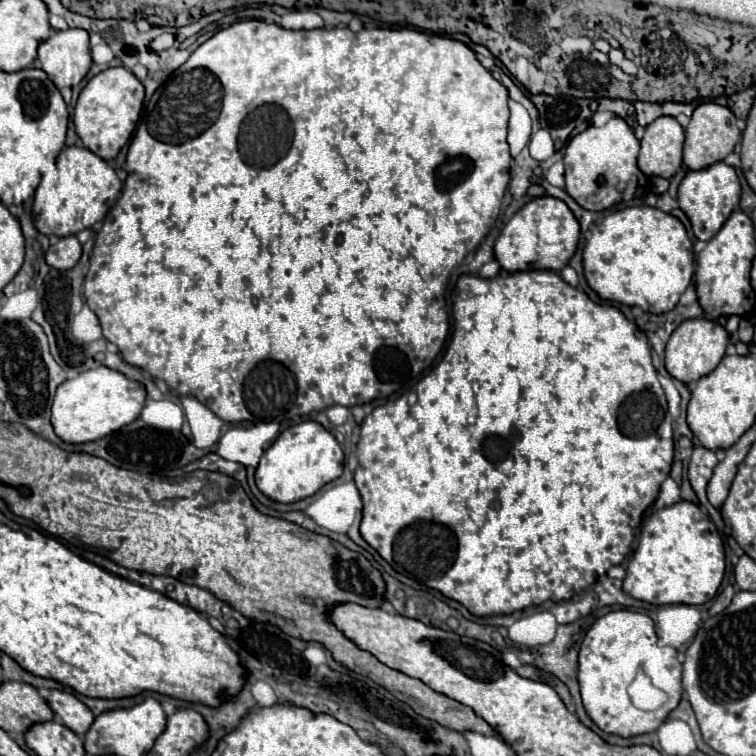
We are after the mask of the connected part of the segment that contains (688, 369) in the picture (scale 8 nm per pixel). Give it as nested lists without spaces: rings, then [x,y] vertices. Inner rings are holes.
[[[703,317],[683,321],[673,331],[673,335],[671,335],[669,343],[667,343],[667,349],[665,349],[667,373],[671,377],[679,379],[685,385],[689,385],[693,381],[699,381],[701,377],[705,377],[705,373],[711,373],[721,363],[721,357],[725,355],[727,343],[729,343],[729,333],[723,329],[721,323],[707,321]]]

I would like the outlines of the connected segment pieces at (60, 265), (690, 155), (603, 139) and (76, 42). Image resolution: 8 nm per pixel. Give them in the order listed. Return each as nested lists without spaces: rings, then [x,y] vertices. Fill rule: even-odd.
[[[61,237],[55,245],[49,247],[49,251],[45,253],[47,265],[55,267],[59,271],[67,271],[73,269],[77,265],[77,261],[81,259],[81,243],[77,241],[77,237]]]
[[[703,103],[699,105],[693,115],[691,115],[691,123],[685,129],[685,149],[683,149],[683,163],[687,165],[687,169],[691,171],[701,171],[707,169],[713,163],[723,161],[737,145],[737,141],[741,139],[741,131],[737,129],[737,119],[735,115],[727,109],[721,107],[717,103]]]
[[[613,117],[603,127],[589,127],[583,133],[575,135],[565,147],[565,191],[589,211],[605,211],[621,201],[631,201],[637,195],[645,193],[647,177],[637,167],[639,141],[633,129],[621,119]],[[625,183],[627,189],[617,193],[617,185]]]
[[[83,29],[55,31],[39,45],[39,61],[57,89],[81,83],[91,69],[89,33]]]

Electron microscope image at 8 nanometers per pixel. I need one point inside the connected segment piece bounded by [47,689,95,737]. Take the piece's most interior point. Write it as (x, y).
(70, 711)

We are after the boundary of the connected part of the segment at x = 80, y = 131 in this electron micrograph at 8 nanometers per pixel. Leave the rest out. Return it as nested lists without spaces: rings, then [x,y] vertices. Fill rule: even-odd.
[[[111,67],[95,75],[81,91],[73,113],[75,131],[83,145],[105,161],[115,159],[121,147],[129,143],[135,131],[143,107],[143,97],[145,89],[141,81],[125,67]]]

